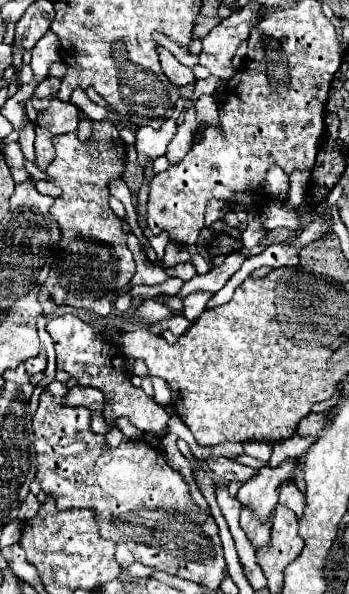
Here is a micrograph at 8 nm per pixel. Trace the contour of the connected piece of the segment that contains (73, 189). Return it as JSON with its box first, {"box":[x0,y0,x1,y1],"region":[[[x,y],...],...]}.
{"box":[39,119,135,319],"region":[[[109,119],[91,121],[91,127],[93,127],[91,139],[87,139],[87,141],[81,141],[77,137],[77,133],[65,133],[65,135],[53,137],[55,159],[49,163],[47,175],[49,175],[49,181],[53,185],[61,187],[63,193],[59,197],[55,197],[55,203],[49,209],[53,219],[59,223],[61,239],[59,239],[59,247],[55,249],[55,255],[53,255],[49,277],[39,289],[39,303],[45,311],[45,315],[49,315],[49,317],[65,315],[65,313],[73,313],[73,315],[83,317],[83,319],[87,315],[105,317],[105,315],[109,315],[113,301],[121,293],[127,291],[127,285],[129,285],[131,277],[135,275],[133,253],[129,251],[129,247],[125,243],[125,233],[121,231],[121,221],[109,209],[109,203],[107,203],[107,199],[109,199],[109,189],[107,189],[109,177],[121,177],[123,175],[127,145],[119,137],[117,127]]]}

